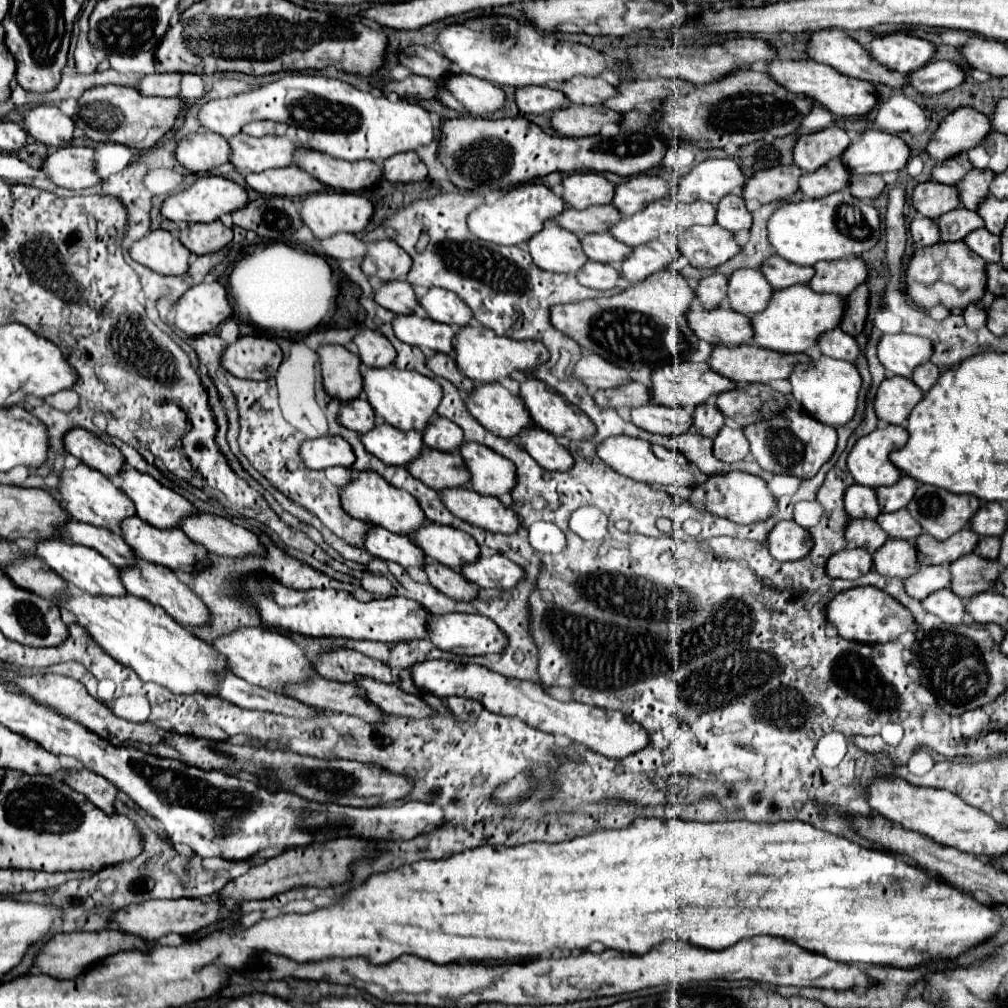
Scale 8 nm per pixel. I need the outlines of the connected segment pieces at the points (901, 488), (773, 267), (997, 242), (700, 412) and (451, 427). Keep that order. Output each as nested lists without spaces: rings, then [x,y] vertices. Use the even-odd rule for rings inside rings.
[[[903,475],[901,481],[891,487],[879,487],[877,497],[879,497],[881,511],[889,513],[889,511],[899,511],[899,509],[907,507],[909,499],[913,499],[917,487],[919,487],[919,483],[909,475]]]
[[[779,255],[769,257],[761,265],[761,271],[775,291],[781,291],[797,283],[809,283],[809,279],[813,277],[813,267],[797,267],[795,263],[789,263]]]
[[[977,229],[965,237],[967,247],[975,251],[979,257],[983,257],[989,263],[999,263],[1001,261],[1001,239],[987,229]]]
[[[709,399],[707,403],[699,405],[695,409],[695,429],[701,433],[701,435],[707,435],[707,437],[715,437],[717,431],[721,431],[721,427],[725,427],[727,419],[723,417],[723,413],[717,409],[715,405],[715,399]]]
[[[433,415],[423,431],[423,441],[437,451],[457,451],[463,445],[463,431],[453,421]]]

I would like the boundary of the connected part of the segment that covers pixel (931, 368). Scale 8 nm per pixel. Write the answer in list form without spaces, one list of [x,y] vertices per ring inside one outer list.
[[[927,361],[927,363],[923,363],[923,365],[919,365],[915,369],[915,373],[913,373],[911,379],[915,381],[917,387],[921,387],[923,391],[929,391],[929,387],[935,385],[935,381],[939,379],[939,375],[941,375],[939,367],[937,365],[931,365],[931,361]]]

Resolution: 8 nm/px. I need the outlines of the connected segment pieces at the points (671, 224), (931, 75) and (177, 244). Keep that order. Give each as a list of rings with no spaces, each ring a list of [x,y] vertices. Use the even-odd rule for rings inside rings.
[[[661,199],[661,201],[649,203],[643,211],[635,213],[631,217],[623,217],[617,225],[611,227],[611,235],[617,237],[619,241],[623,241],[629,247],[637,247],[641,243],[655,241],[661,235],[679,235],[681,231],[685,231],[693,225],[713,225],[715,223],[715,213],[717,213],[717,209],[711,203],[705,203],[705,201],[673,203],[669,199]]]
[[[931,61],[919,71],[911,73],[911,85],[919,93],[943,93],[947,89],[955,89],[963,83],[965,71],[961,65],[953,61]]]
[[[151,231],[131,245],[131,257],[161,275],[185,275],[191,251],[169,231]]]

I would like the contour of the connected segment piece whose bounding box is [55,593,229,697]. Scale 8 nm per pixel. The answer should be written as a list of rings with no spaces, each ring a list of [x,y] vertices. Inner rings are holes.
[[[79,593],[79,597],[61,595],[55,603],[75,613],[77,623],[85,627],[113,659],[133,667],[143,681],[163,685],[173,693],[201,693],[213,697],[217,695],[217,683],[229,671],[227,659],[217,653],[211,643],[195,637],[161,607],[153,607],[145,599],[133,595],[93,597],[89,593]]]

